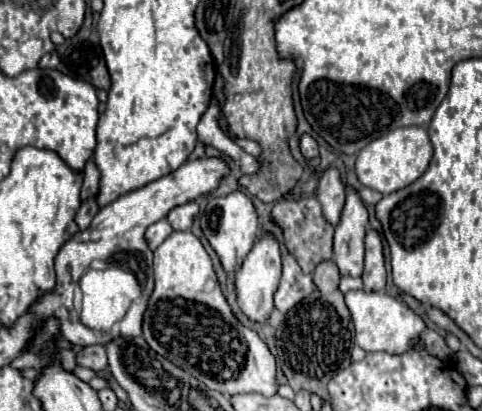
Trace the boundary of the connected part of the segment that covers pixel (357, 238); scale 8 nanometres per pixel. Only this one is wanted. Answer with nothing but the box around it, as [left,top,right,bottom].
[333,189,369,277]

